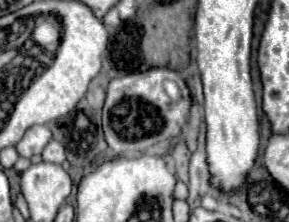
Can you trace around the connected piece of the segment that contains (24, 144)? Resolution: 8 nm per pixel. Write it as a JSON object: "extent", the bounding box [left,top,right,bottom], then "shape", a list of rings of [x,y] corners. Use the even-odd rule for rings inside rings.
{"extent":[16,125,52,157],"shape":[[[36,125],[30,127],[24,137],[18,141],[16,151],[20,153],[20,157],[32,157],[42,153],[42,149],[48,145],[48,141],[52,139],[52,131],[48,125]]]}

